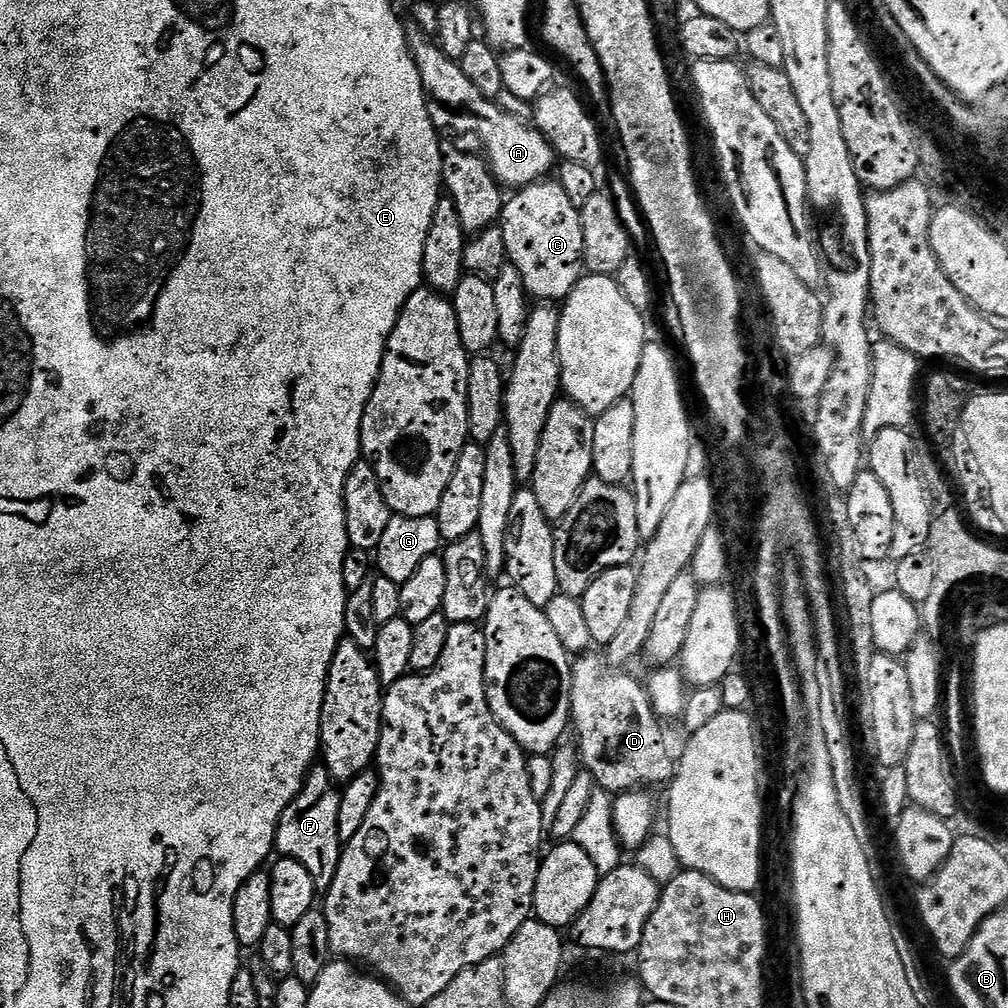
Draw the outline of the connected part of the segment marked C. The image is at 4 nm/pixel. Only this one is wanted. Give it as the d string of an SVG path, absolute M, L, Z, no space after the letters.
M552 178L527 184L511 195L505 199L504 213L498 221L506 238L510 263L522 274L529 297L540 302L567 300L586 272L580 209L574 206L564 187Z

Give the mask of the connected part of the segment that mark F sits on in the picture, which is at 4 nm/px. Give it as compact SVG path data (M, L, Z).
M313 767L304 780L302 790L298 790L290 806L286 806L276 831L275 851L280 852L279 855L283 859L302 862L310 878L314 878L314 886L320 894L330 890L334 874L338 874L338 862L342 851L342 841L338 834L340 793L337 781L332 779L327 768Z

